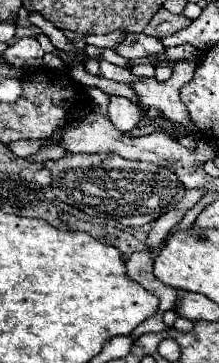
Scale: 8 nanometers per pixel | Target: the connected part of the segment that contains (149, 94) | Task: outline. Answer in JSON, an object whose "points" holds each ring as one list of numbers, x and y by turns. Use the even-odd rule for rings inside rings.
{"points":[[180,61,174,67,172,77,166,83,158,83,156,79,144,79,132,85,132,89,138,93,140,101,144,103,144,107,156,107,160,109,166,119,186,127,192,135,198,131,196,125,190,119,190,113,186,109,186,105,180,101,180,89,192,81,192,73,194,73,194,63,192,61]]}

